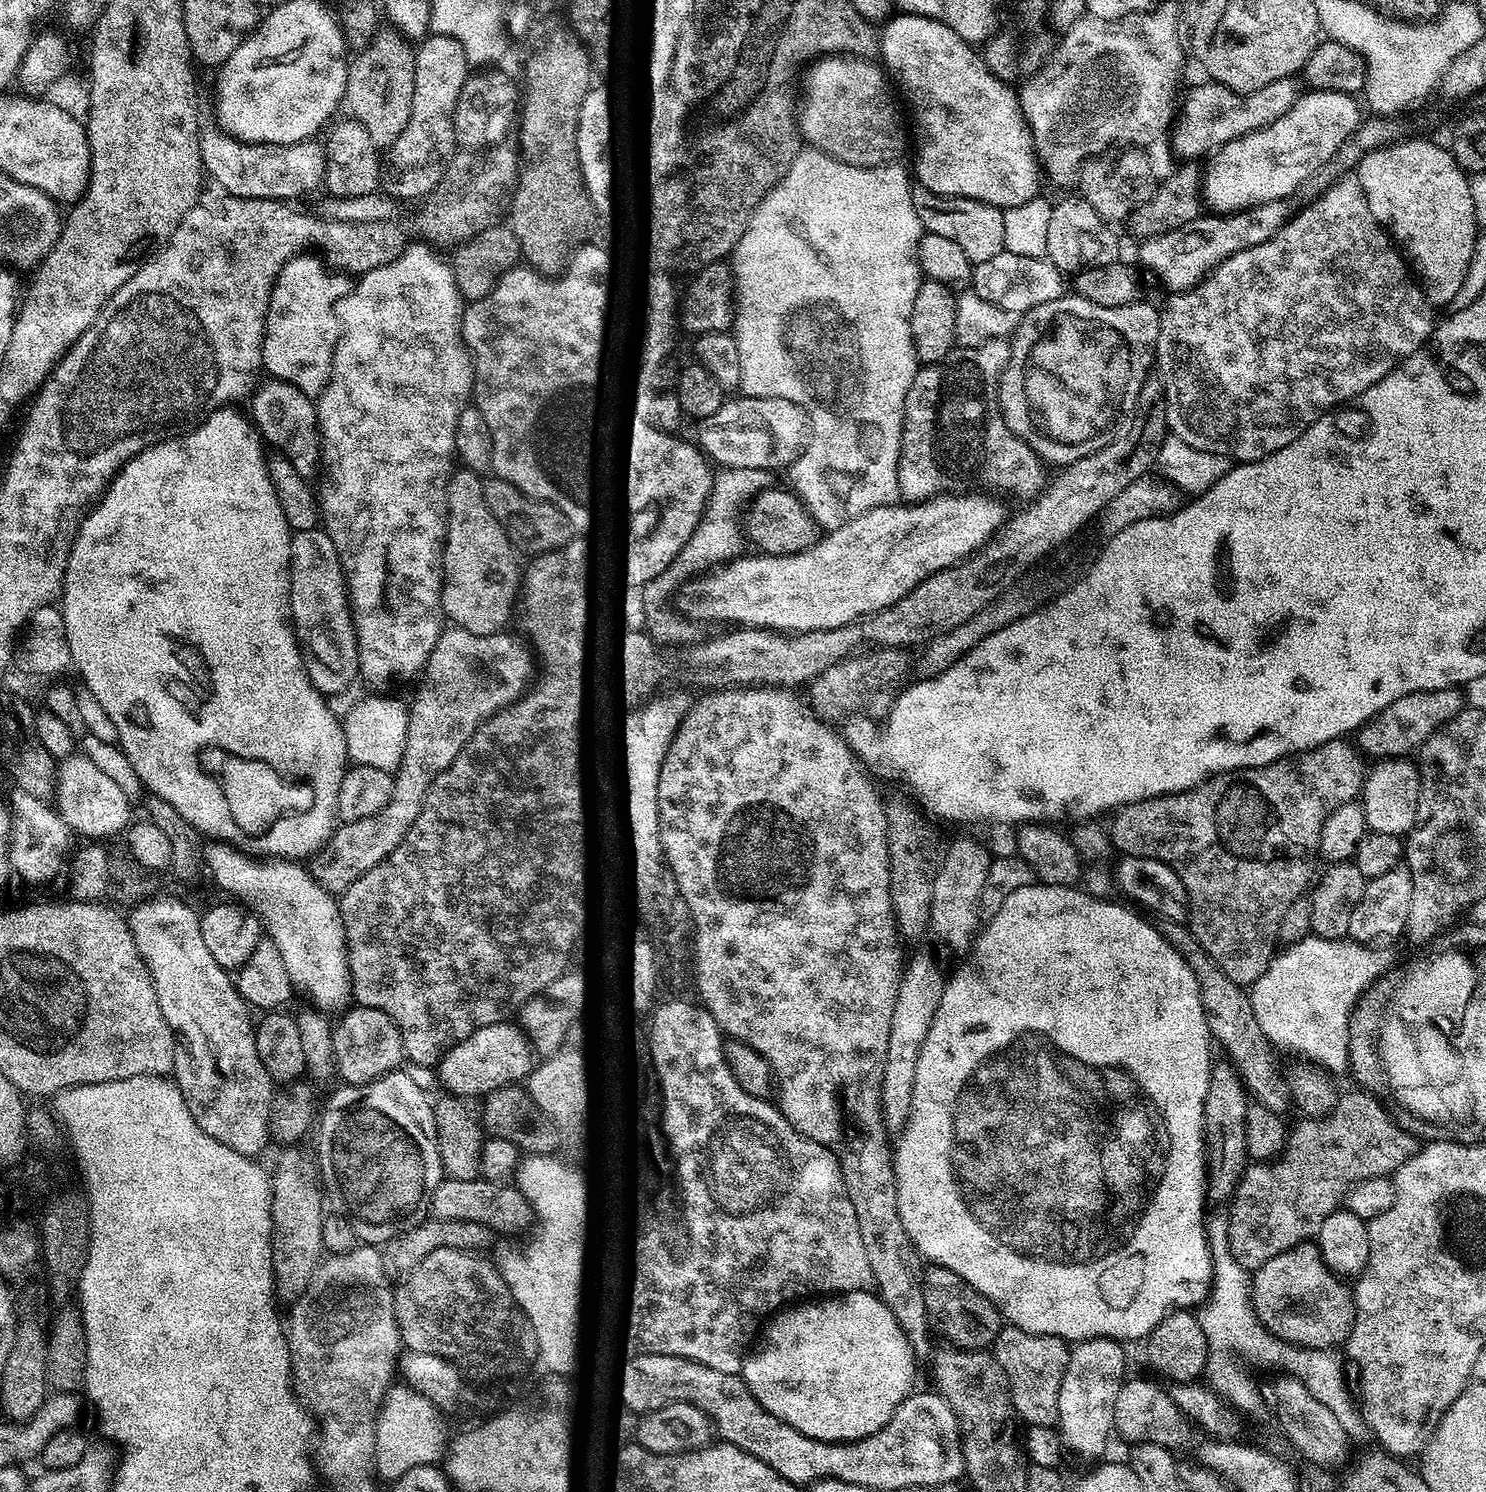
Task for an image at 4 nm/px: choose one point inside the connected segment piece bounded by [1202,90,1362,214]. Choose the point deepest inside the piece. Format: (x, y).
(1267, 165)

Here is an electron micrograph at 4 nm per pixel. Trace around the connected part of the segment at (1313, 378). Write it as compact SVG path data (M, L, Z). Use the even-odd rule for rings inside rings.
M1345 174L1329 183L1328 188L1321 194L1317 200L1312 200L1300 213L1289 218L1278 232L1274 234L1274 238L1270 238L1266 242L1262 242L1258 246L1250 246L1246 250L1242 250L1238 254L1234 254L1230 258L1226 258L1218 267L1212 269L1200 283L1189 288L1187 292L1177 292L1171 297L1172 305L1169 306L1168 312L1166 308L1166 324L1172 327L1172 340L1176 343L1176 356L1180 361L1176 364L1176 400L1180 403L1180 408L1184 411L1184 416L1188 419L1188 424L1194 431L1200 435L1199 443L1207 448L1210 452L1217 452L1223 456L1228 456L1233 462L1251 462L1253 460L1261 460L1270 454L1274 454L1278 450L1282 450L1282 446L1290 446L1290 442L1299 439L1304 431L1306 431L1314 422L1318 422L1318 418L1322 418L1326 413L1331 412L1334 408L1339 408L1353 400L1357 396L1362 395L1370 386L1374 386L1374 382L1378 382L1382 378L1386 378L1386 374L1390 374L1410 354L1414 354L1424 343L1428 341L1432 335L1434 327L1434 319L1432 320L1433 305L1428 303L1428 299L1424 296L1424 291L1420 289L1419 283L1414 282L1410 275L1409 265L1406 263L1405 257L1402 255L1401 249L1397 247L1391 236L1380 227L1380 223L1374 218L1374 214L1370 214L1370 206L1366 206L1366 198L1364 197L1362 186L1359 185L1359 178L1356 174Z

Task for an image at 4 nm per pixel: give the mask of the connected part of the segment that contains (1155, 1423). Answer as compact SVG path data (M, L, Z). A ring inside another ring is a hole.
M1125 1379L1122 1395L1114 1401L1114 1408L1115 1431L1132 1444L1157 1444L1160 1448L1168 1448L1164 1450L1176 1450L1172 1448L1182 1447L1194 1433L1193 1425L1172 1401L1171 1391L1167 1387L1159 1388L1152 1380Z

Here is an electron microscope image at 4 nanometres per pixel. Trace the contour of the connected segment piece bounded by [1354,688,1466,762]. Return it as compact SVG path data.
M1443 688L1437 692L1406 694L1390 702L1390 706L1386 706L1386 710L1382 710L1375 720L1368 721L1355 733L1355 747L1365 757L1373 756L1373 761L1376 762L1404 758L1415 753L1421 744L1428 741L1430 734L1437 732L1446 721L1454 718L1454 714L1458 714L1465 707L1465 697L1458 693L1456 688Z

